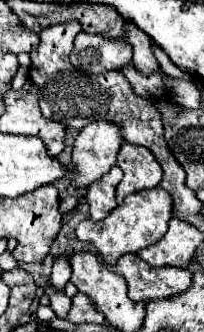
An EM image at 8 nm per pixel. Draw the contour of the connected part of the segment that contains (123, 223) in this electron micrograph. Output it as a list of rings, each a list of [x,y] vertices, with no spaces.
[[[155,187],[151,191],[139,191],[133,195],[127,195],[123,205],[113,209],[111,215],[105,217],[103,221],[91,221],[91,219],[81,221],[75,229],[75,233],[79,239],[89,241],[105,263],[113,265],[113,263],[117,263],[117,259],[121,255],[137,253],[139,249],[157,243],[165,235],[167,223],[171,217],[173,217],[173,201],[171,201],[169,193],[161,187]]]

